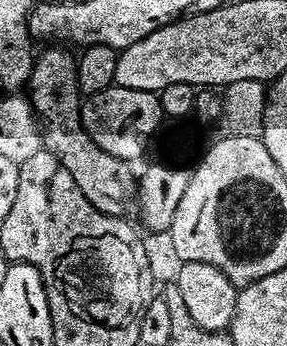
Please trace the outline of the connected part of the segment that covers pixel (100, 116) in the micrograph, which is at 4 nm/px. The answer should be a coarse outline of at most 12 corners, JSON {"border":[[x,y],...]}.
{"border":[[113,84],[82,102],[87,134],[118,161],[164,120],[155,93]]}

